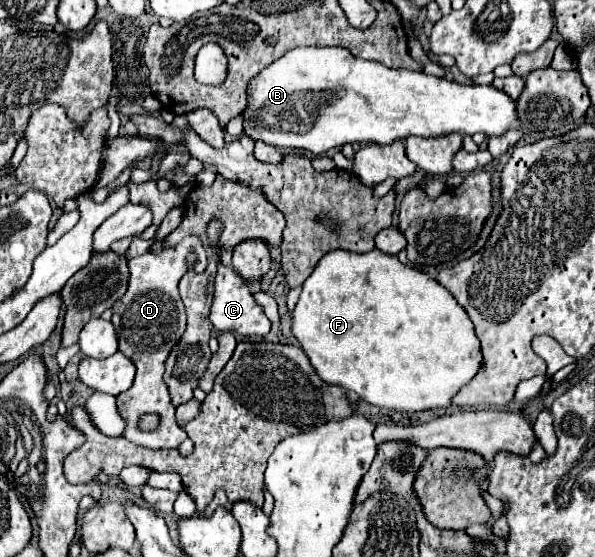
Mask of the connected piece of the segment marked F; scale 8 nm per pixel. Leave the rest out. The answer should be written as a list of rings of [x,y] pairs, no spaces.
[[[373,249],[369,253],[351,253],[351,251],[329,251],[321,257],[311,277],[303,283],[303,291],[299,297],[297,307],[293,309],[293,335],[299,339],[303,351],[307,353],[311,365],[315,367],[317,375],[331,385],[339,385],[343,389],[355,391],[363,401],[393,409],[393,411],[427,411],[427,409],[441,409],[441,407],[453,407],[453,397],[459,393],[463,385],[467,385],[477,371],[481,369],[483,355],[481,355],[481,343],[475,335],[475,329],[471,325],[471,319],[467,317],[467,311],[455,301],[455,297],[439,285],[435,279],[431,279],[425,271],[419,271],[415,267],[403,265],[395,255],[379,253],[379,249]]]

